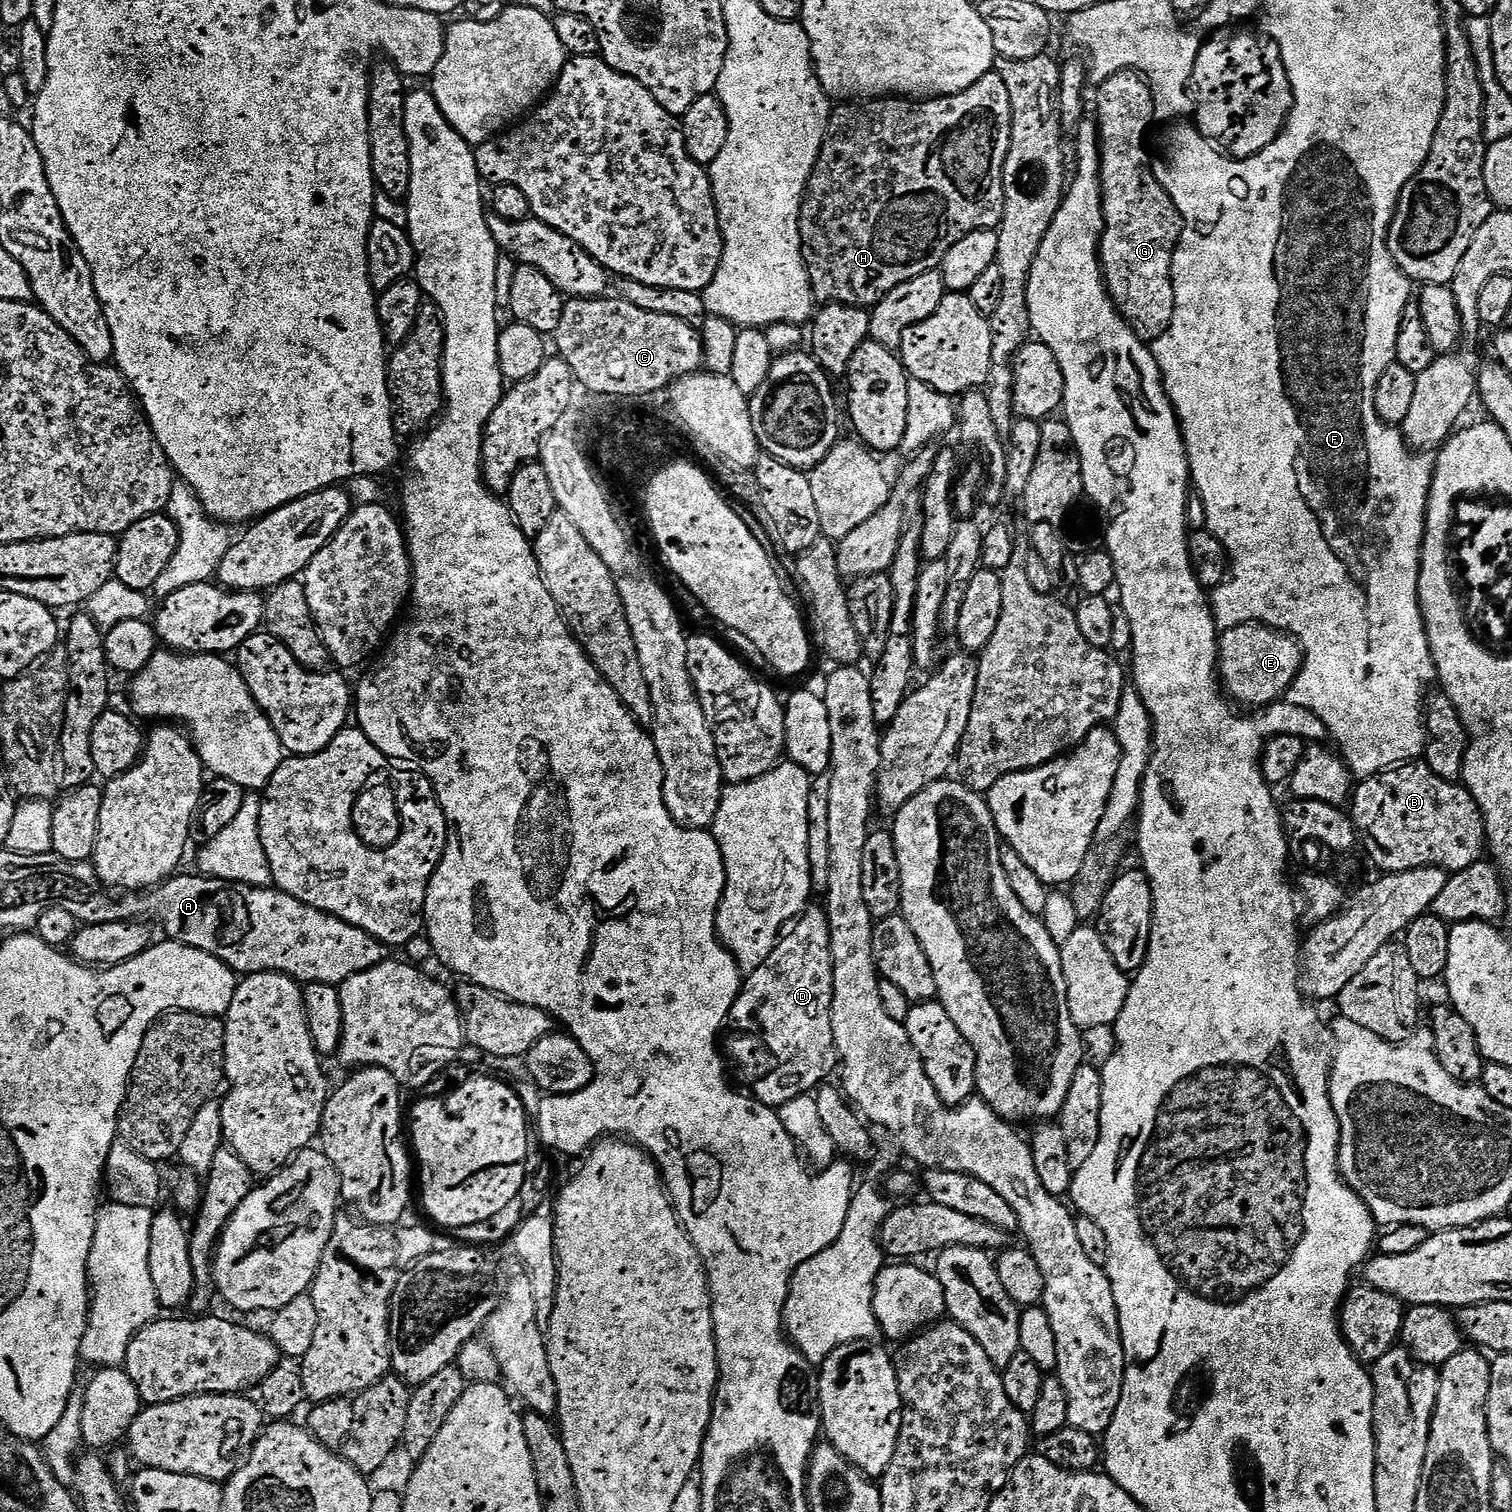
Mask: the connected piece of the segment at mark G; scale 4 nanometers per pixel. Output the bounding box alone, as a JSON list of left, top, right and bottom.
[1096,72,1184,341]

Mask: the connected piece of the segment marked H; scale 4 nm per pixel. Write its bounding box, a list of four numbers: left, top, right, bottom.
[800,70,1012,309]

